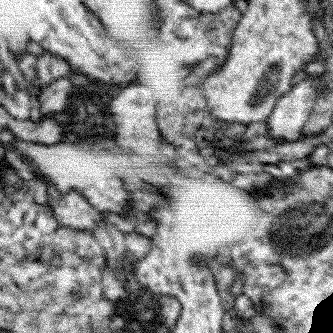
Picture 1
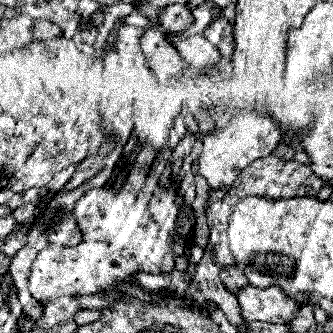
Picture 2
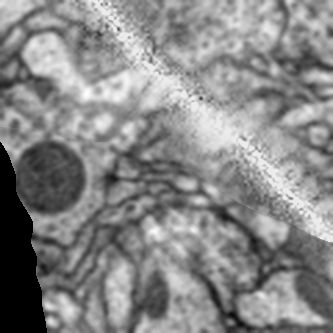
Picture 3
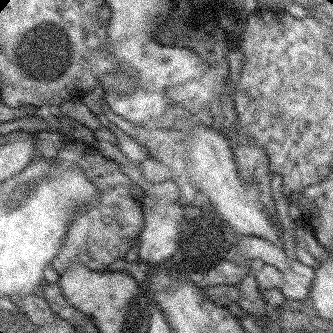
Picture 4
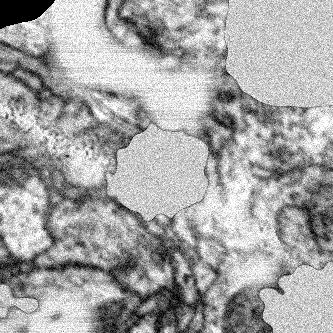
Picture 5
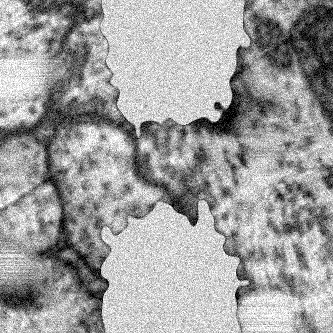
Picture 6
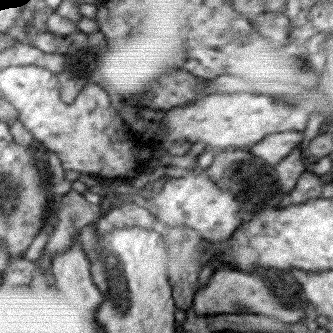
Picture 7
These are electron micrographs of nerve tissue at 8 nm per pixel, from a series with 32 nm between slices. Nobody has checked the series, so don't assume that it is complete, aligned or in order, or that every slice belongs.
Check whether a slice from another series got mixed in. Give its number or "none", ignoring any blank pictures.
6

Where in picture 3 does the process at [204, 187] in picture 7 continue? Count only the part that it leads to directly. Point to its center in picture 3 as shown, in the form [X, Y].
[273, 230]

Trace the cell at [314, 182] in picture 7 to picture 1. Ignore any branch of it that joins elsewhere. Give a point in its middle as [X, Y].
[49, 66]

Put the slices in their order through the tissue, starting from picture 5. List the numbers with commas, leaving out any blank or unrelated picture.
5, 3, 4, 1, 2, 7

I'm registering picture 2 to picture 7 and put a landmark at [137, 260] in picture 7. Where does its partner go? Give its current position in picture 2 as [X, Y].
[253, 231]

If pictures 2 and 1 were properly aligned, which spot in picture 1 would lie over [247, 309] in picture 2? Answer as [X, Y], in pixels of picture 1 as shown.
[288, 136]

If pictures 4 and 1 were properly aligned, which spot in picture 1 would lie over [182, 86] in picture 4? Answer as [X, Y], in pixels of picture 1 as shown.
[150, 252]

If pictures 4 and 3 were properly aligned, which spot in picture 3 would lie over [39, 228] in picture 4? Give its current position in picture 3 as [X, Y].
[192, 297]

